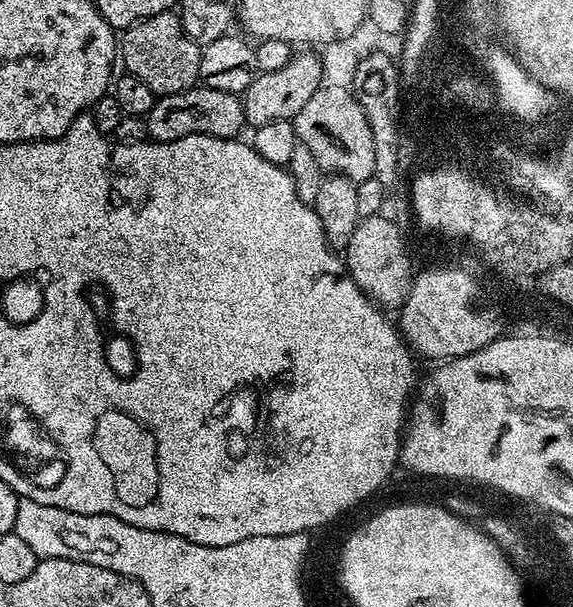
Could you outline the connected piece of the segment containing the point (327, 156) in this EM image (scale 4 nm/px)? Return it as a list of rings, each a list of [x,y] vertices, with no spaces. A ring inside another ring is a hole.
[[[324,84],[316,91],[314,98],[298,110],[294,123],[297,141],[310,150],[325,173],[343,174],[357,182],[371,180],[377,175],[374,134],[351,87]]]

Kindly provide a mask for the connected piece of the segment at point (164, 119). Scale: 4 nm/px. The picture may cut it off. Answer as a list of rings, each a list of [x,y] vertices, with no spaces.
[[[203,86],[187,88],[185,92],[179,92],[173,96],[161,96],[151,108],[146,117],[148,122],[148,135],[153,141],[165,144],[171,140],[177,140],[183,136],[201,136],[210,134],[227,140],[239,137],[240,131],[246,128],[244,122],[244,101],[237,93],[226,90],[214,90]]]

